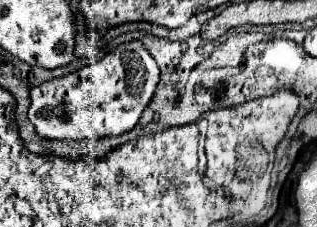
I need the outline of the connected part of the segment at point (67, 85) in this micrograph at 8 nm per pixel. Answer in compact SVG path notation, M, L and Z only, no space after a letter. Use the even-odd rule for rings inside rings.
M135 40L117 46L111 54L103 56L101 60L95 60L93 64L67 74L57 80L49 80L41 86L35 86L31 90L31 106L29 106L29 120L35 126L37 136L45 136L47 140L101 140L109 136L119 136L137 126L141 120L143 110L149 106L155 86L159 82L159 66L153 60L153 56L147 52L147 48Z

